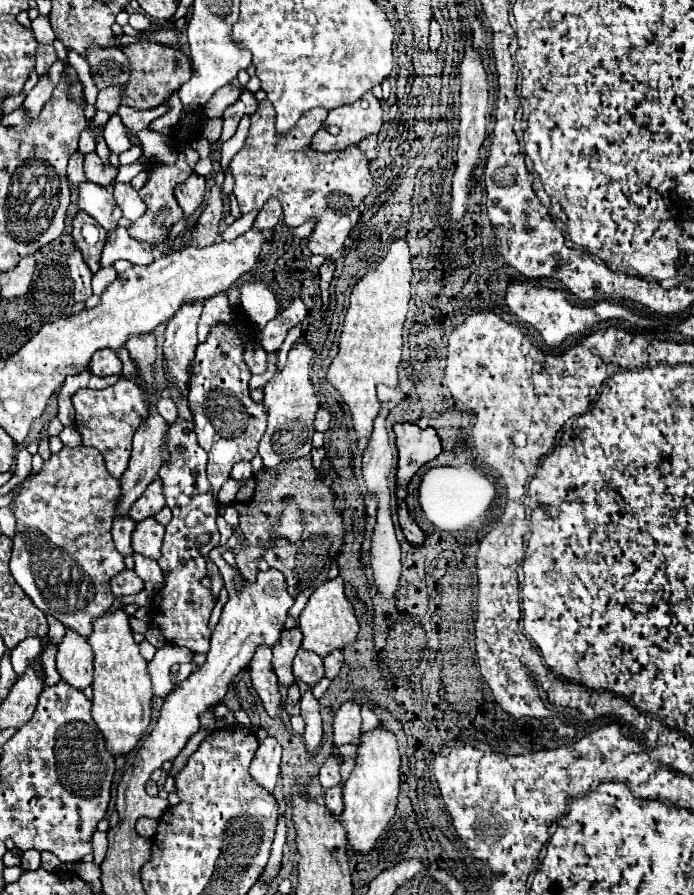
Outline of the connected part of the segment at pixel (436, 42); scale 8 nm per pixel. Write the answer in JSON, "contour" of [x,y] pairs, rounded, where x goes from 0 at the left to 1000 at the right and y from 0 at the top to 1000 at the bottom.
{"contour":[[[622,21],[620,25],[620,30],[618,30],[618,54],[622,57],[627,57],[631,55],[637,47],[637,35],[633,26],[627,22]]]}

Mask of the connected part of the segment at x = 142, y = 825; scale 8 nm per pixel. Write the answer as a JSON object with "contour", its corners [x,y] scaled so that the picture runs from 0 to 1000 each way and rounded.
{"contour":[[[200,915],[197,917],[197,931],[203,933],[203,935],[220,935],[220,931],[223,931],[223,926],[226,926],[226,917],[223,915]]]}

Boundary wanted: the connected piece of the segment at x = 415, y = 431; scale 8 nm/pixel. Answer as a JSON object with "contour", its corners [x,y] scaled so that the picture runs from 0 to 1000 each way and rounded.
{"contour":[[[572,473],[566,475],[569,497],[575,504],[575,524],[572,524],[572,544],[586,544],[598,526],[627,513],[635,506],[635,495],[624,477],[607,479],[598,473]]]}

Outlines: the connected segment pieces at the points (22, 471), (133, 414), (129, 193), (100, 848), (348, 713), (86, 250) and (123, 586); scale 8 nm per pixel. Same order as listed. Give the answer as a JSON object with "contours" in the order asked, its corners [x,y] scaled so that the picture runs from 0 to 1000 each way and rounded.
{"contours":[[[[33,499],[33,502],[27,502],[27,508],[24,508],[24,515],[22,515],[19,535],[30,537],[42,526],[45,526],[45,506]]],[[[174,421],[166,430],[146,437],[114,435],[102,448],[108,455],[108,479],[117,484],[120,497],[146,504],[151,511],[154,525],[163,533],[171,535],[184,521],[189,491],[212,468],[212,455],[206,450],[203,435],[189,423]]],[[[166,204],[166,227],[174,231],[177,242],[186,247],[200,245],[209,238],[209,227],[186,204]]],[[[140,928],[137,933],[134,933],[134,964],[143,969],[146,966],[146,962],[148,962],[148,958],[151,958],[151,951],[154,951],[154,933],[151,931],[146,931],[146,928]]],[[[500,783],[488,790],[483,797],[480,806],[480,828],[483,835],[494,832],[517,832],[517,812],[520,812],[520,799],[517,799],[517,788],[512,783]]],[[[111,236],[111,240],[105,242],[102,263],[105,263],[108,276],[117,280],[122,294],[137,305],[143,301],[143,287],[146,287],[146,278],[153,270],[154,259],[122,236]]],[[[174,638],[160,649],[160,660],[166,667],[171,665],[195,665],[206,658],[206,649],[192,638]]]]}

